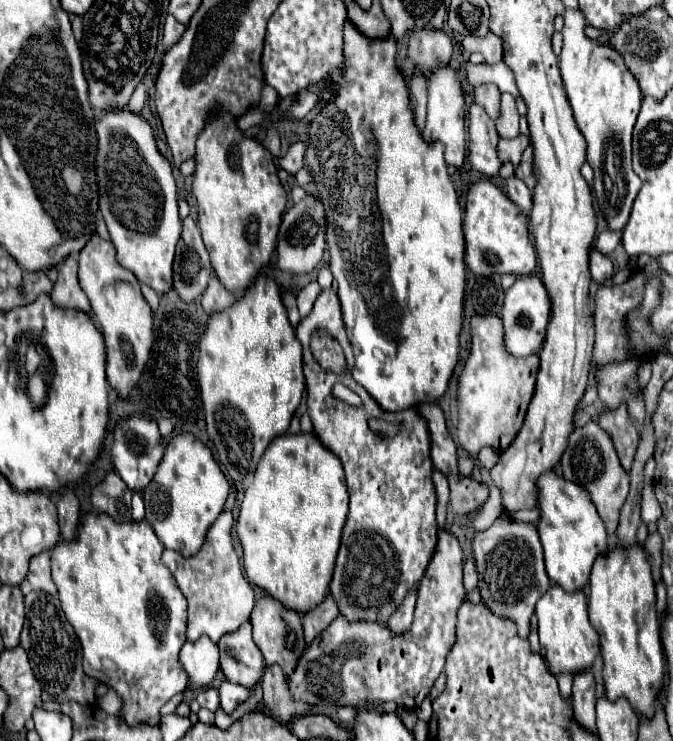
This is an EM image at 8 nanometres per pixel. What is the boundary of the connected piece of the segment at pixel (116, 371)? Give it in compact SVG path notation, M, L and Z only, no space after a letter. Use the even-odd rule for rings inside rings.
M94 234L92 242L88 242L88 246L84 246L84 250L80 252L78 264L80 264L80 272L78 272L80 286L84 288L92 304L96 324L102 330L106 342L108 382L118 398L130 400L132 390L138 386L138 380L144 372L144 366L152 350L154 322L152 322L150 306L140 292L140 282L136 280L136 276L116 262L116 250L112 242L102 240L98 234Z

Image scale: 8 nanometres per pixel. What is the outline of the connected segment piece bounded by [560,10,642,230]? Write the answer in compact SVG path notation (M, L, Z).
M566 10L564 18L560 72L576 126L586 138L586 160L594 170L594 200L600 206L608 228L622 230L630 218L632 202L642 186L636 172L632 172L632 130L640 110L642 94L632 74L628 74L620 54L616 54L616 50L607 44L586 38L586 18L582 10Z

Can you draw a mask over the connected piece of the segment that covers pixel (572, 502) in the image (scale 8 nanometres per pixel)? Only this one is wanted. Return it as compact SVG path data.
M546 472L538 480L538 508L542 512L538 532L544 546L546 572L552 582L566 592L584 590L590 578L592 564L598 554L610 550L604 522L596 514L596 506L574 482L564 482L556 472Z

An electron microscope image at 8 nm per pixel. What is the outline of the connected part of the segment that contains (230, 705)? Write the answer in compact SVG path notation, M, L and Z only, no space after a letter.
M224 680L220 684L220 688L218 688L218 694L220 694L220 706L222 706L222 710L232 714L238 708L238 704L248 700L250 690L244 690L244 686L236 686L236 684Z

